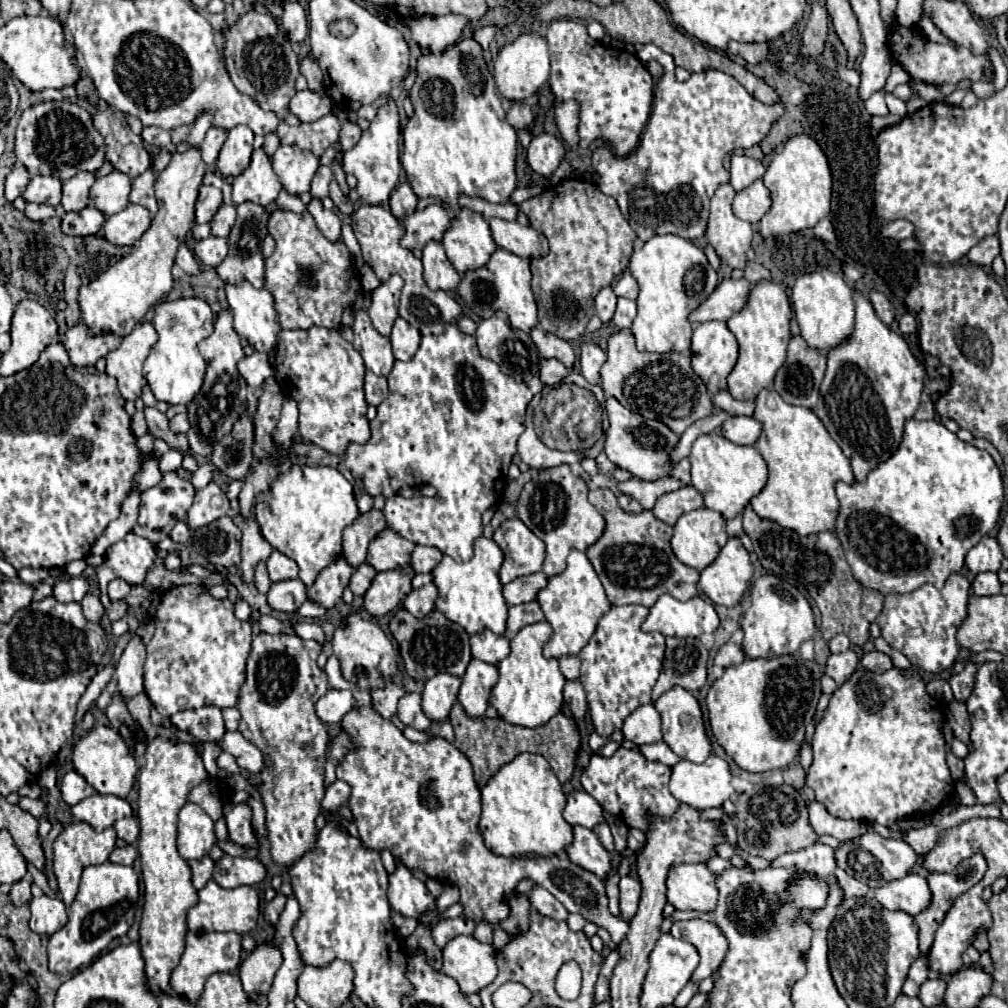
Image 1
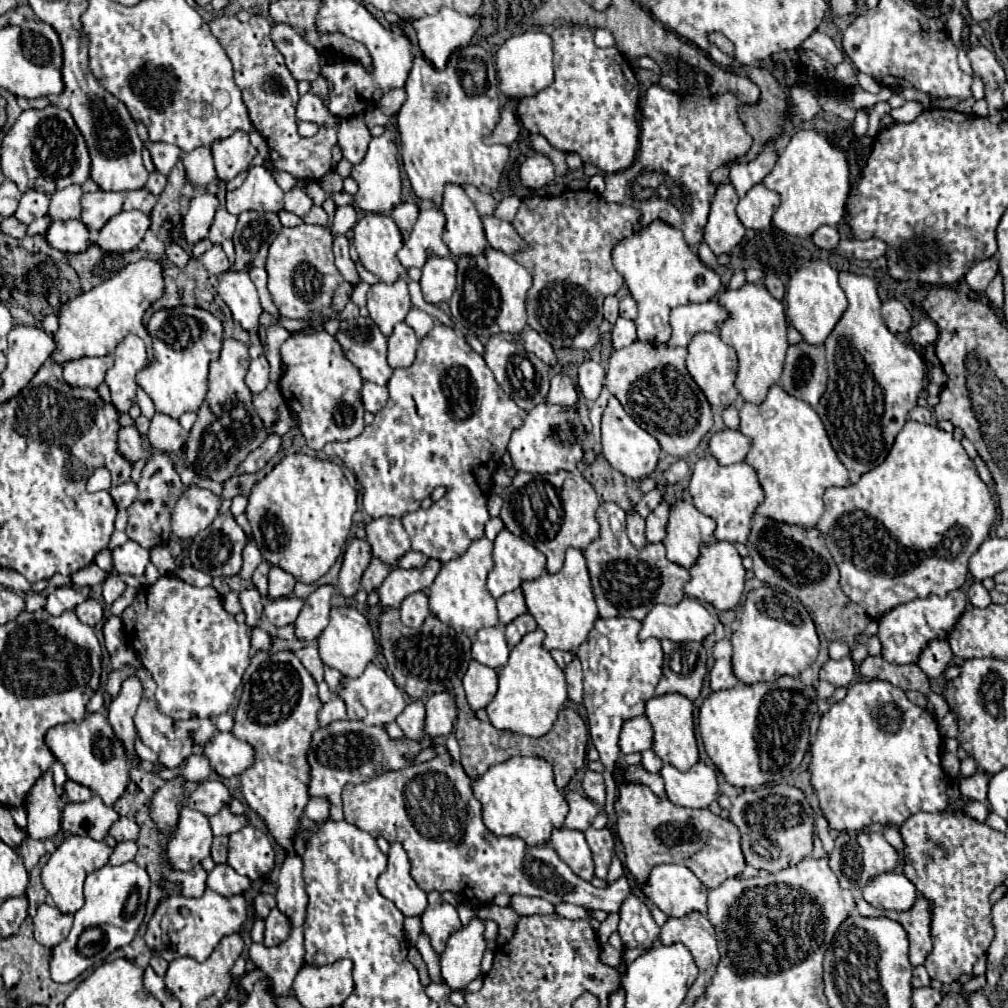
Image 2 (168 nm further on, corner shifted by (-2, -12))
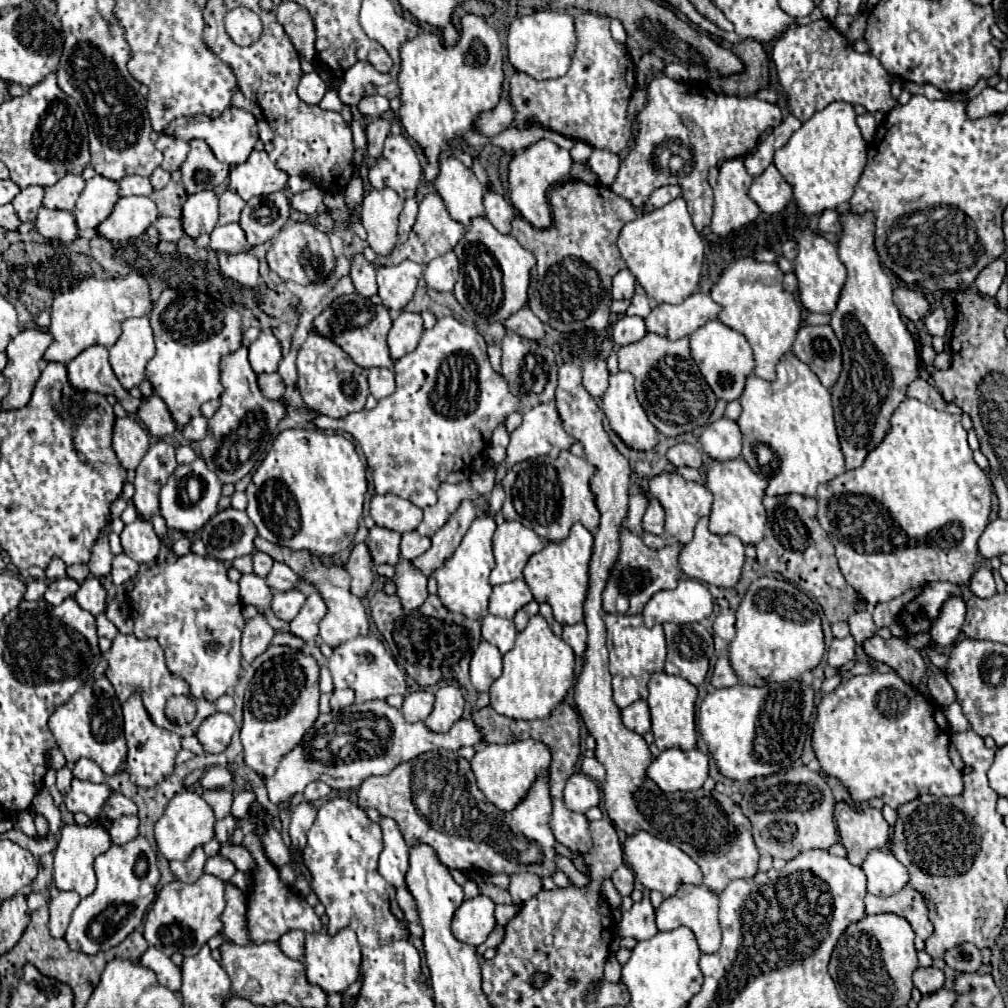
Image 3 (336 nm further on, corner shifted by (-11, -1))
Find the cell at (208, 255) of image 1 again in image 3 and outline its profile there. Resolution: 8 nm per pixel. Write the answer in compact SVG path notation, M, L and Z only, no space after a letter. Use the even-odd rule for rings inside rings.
M237 222L227 224L227 226L215 226L215 230L211 232L211 248L225 250L229 254L247 250L247 238L245 238L243 228Z

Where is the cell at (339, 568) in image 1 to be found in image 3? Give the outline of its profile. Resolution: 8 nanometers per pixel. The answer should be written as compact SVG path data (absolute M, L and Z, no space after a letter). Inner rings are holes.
M313 592L299 610L299 614L291 620L289 632L309 642L319 634L319 620L323 616L325 616L325 602L321 602L321 596Z

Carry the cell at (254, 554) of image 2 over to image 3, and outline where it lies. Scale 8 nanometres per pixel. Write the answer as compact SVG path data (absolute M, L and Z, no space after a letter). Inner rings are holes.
M247 554L247 556L241 556L241 558L235 558L233 562L231 562L231 566L233 568L237 568L241 574L251 574L253 572L253 562L251 562L251 554Z

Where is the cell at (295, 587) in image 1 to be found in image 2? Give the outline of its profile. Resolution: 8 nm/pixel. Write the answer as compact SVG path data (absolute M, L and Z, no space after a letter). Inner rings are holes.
M280 597L280 599L270 601L264 607L264 615L268 617L268 621L274 627L284 627L284 625L296 621L302 605L304 605L304 601L298 597Z

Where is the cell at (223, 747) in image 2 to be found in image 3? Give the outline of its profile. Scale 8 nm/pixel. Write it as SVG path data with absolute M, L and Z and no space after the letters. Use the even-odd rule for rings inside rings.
M215 712L213 716L209 716L201 722L195 736L201 742L201 746L205 748L205 752L223 752L223 748L229 746L235 730L237 730L237 724L231 718L231 714Z

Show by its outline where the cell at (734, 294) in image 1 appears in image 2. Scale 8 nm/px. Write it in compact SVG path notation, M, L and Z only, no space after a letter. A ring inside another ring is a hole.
M716 301L700 303L700 305L684 305L672 309L670 325L672 325L672 337L668 341L670 347L686 347L696 333L702 331L718 331L724 321L728 321L730 313Z

